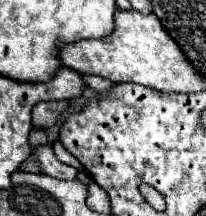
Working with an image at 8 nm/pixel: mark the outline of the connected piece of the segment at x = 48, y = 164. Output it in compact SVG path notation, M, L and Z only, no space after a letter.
M43 146L43 148L35 150L33 154L35 154L35 160L39 160L43 174L49 174L49 176L55 176L55 178L61 178L61 180L73 180L77 176L75 168L57 160L51 146Z

